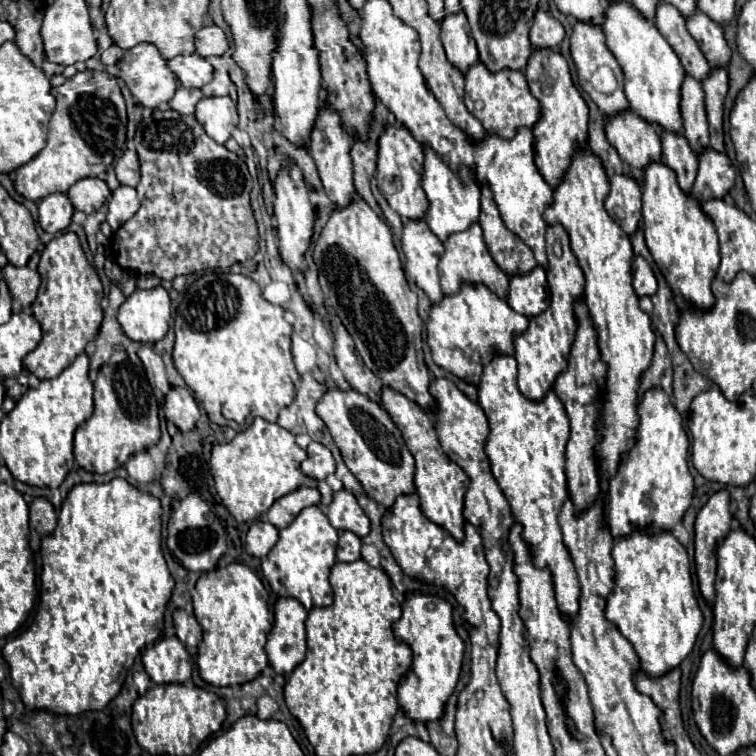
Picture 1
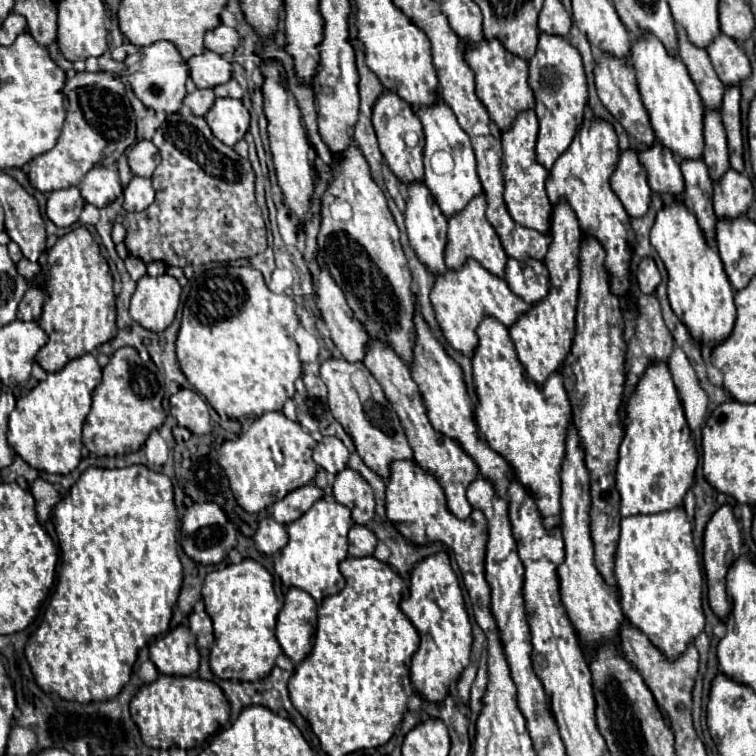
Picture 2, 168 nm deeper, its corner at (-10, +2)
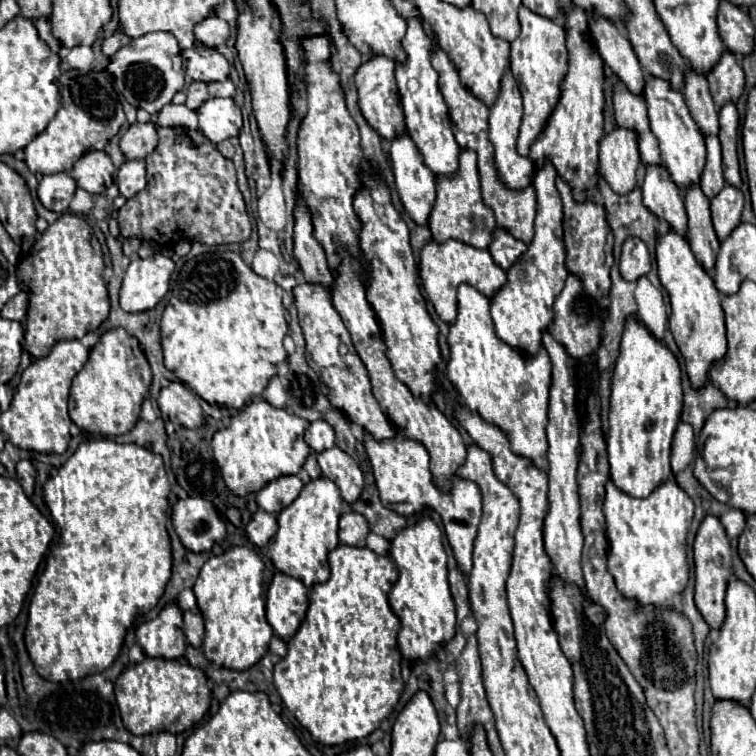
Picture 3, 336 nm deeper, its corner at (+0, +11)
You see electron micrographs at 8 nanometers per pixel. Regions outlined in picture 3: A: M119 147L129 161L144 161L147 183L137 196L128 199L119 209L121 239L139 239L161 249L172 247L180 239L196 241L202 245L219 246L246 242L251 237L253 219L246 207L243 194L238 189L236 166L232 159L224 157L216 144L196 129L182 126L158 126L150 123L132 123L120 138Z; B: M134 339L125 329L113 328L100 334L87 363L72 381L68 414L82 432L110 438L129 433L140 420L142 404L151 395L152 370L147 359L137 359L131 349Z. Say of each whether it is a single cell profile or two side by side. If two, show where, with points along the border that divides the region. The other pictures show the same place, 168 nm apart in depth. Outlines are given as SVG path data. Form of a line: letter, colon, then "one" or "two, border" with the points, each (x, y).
A: two, border (157, 125), (155, 127), (157, 144), (144, 160)
B: one

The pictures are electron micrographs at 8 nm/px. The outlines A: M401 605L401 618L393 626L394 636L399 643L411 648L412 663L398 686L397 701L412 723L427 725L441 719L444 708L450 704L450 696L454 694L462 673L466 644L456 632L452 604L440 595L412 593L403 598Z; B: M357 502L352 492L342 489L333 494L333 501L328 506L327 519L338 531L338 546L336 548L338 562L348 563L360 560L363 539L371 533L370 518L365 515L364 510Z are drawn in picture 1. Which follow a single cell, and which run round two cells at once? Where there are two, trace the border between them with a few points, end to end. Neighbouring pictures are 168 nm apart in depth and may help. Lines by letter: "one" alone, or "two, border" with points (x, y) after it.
A: one
B: two, border (338, 531), (352, 531), (362, 539)

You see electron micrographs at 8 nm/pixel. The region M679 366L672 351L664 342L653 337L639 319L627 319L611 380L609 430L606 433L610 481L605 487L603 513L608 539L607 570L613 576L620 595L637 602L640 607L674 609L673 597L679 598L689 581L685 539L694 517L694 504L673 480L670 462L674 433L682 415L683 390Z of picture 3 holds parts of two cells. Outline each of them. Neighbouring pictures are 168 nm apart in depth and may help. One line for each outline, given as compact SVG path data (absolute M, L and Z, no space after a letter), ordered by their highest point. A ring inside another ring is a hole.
M627 319L611 380L606 451L610 481L630 497L649 497L662 482L673 479L671 447L683 401L679 366L672 351L639 319Z
M673 479L662 482L645 498L630 497L617 489L612 481L605 489L607 570L613 576L616 589L640 607L674 609L673 597L679 598L689 581L685 539L694 517L693 500Z

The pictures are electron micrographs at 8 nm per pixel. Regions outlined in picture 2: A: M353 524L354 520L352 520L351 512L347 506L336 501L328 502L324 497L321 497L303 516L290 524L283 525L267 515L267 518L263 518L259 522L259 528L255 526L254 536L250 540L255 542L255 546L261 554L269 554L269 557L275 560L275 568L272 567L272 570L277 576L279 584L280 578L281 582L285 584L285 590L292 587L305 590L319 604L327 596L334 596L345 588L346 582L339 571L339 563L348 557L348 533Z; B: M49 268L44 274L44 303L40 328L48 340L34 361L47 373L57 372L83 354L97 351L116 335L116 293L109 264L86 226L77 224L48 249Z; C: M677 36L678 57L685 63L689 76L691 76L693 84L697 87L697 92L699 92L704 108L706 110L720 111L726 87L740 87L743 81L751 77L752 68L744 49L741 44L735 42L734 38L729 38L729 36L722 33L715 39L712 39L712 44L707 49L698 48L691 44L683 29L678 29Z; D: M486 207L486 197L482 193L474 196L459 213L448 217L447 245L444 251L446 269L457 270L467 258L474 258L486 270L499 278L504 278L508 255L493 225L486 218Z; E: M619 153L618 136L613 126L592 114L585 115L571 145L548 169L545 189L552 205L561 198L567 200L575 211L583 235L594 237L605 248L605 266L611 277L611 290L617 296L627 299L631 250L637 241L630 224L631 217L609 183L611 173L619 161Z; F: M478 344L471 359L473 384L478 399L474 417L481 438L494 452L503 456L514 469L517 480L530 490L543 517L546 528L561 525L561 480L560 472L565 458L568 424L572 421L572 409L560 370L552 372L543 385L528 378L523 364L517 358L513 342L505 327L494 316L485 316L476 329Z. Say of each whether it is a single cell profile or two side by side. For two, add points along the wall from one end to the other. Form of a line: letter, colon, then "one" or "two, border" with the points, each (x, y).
A: two, border (286, 525), (287, 540), (272, 557)
B: one
C: two, border (707, 49), (706, 54), (714, 72), (725, 87)
D: one
E: one
F: one

